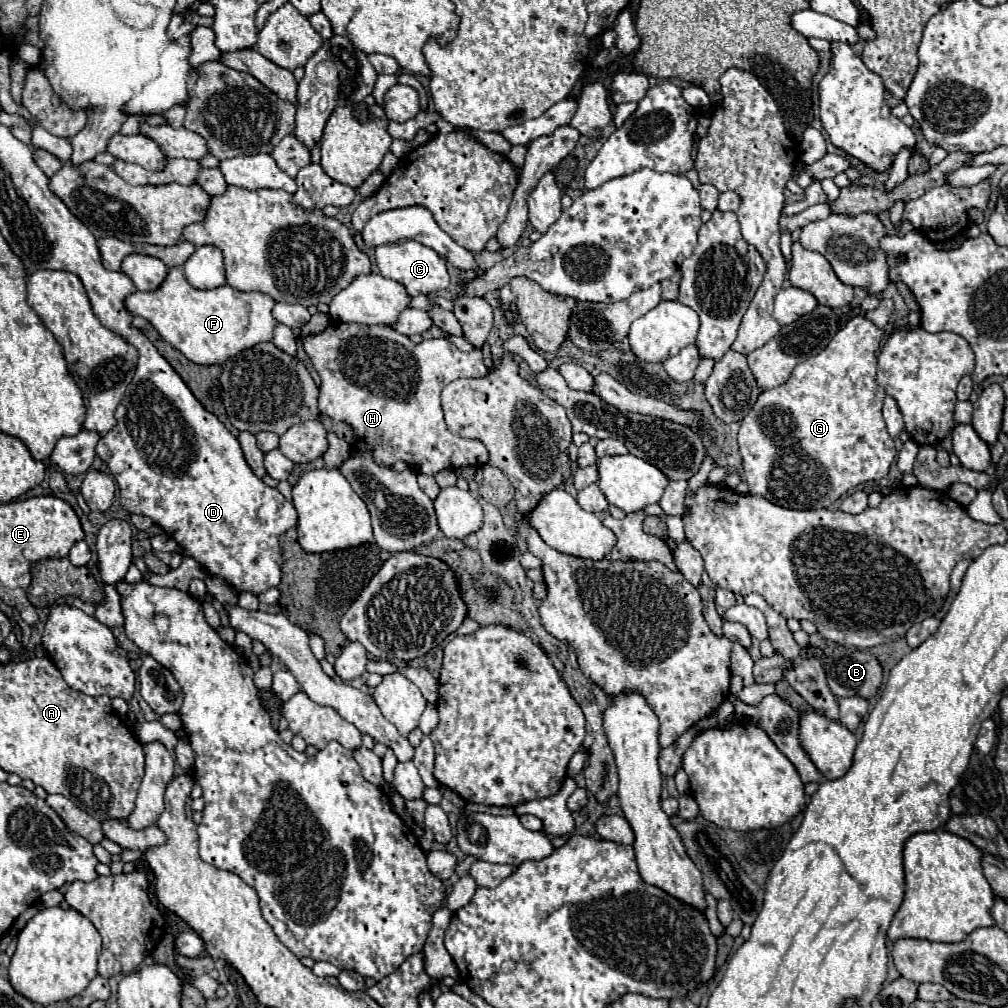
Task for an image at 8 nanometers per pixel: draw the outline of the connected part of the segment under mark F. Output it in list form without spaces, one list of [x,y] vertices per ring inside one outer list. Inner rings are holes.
[[[180,266],[170,268],[158,290],[134,292],[126,298],[126,308],[134,316],[146,318],[160,332],[160,336],[178,348],[188,360],[206,366],[222,364],[246,348],[252,348],[260,342],[270,342],[278,324],[272,316],[274,304],[276,300],[268,294],[244,294],[236,288],[230,288],[228,284],[212,290],[192,288]]]

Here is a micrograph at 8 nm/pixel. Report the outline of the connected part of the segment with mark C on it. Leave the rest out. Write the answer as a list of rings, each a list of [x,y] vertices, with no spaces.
[[[414,240],[378,246],[376,248],[376,264],[378,264],[378,270],[384,278],[390,278],[390,280],[396,280],[396,282],[404,284],[406,290],[410,292],[410,296],[440,292],[440,290],[450,286],[446,260],[438,252],[434,252],[432,248],[428,248],[420,242],[414,242]]]

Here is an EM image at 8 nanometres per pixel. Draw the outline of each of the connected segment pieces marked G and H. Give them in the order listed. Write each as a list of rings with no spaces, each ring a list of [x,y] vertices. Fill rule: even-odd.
[[[856,316],[852,318],[840,332],[838,336],[834,336],[834,340],[818,354],[812,356],[808,360],[804,360],[802,364],[798,364],[790,376],[788,382],[784,382],[778,388],[766,390],[758,396],[756,404],[752,406],[752,410],[744,416],[742,424],[740,424],[740,432],[738,432],[738,446],[740,446],[740,456],[742,456],[742,468],[744,468],[744,480],[750,486],[750,494],[756,496],[764,496],[766,500],[770,500],[772,504],[778,504],[782,508],[794,508],[794,510],[814,510],[814,508],[830,508],[838,498],[842,498],[850,488],[864,484],[868,480],[878,482],[882,480],[888,470],[890,464],[896,460],[896,448],[894,442],[890,438],[890,434],[886,432],[886,424],[882,418],[882,402],[884,402],[884,388],[878,386],[874,382],[874,372],[876,372],[876,348],[880,348],[880,340],[882,340],[882,330],[874,324],[870,324],[870,320],[866,320],[864,316]]]
[[[330,324],[324,332],[306,336],[304,350],[322,380],[318,410],[332,420],[342,420],[352,426],[358,438],[354,442],[354,450],[358,454],[372,456],[378,466],[394,466],[398,460],[404,460],[414,472],[430,476],[462,466],[480,468],[488,462],[488,450],[480,440],[462,438],[446,428],[440,406],[440,392],[444,386],[456,378],[482,378],[490,372],[484,366],[482,352],[478,348],[464,354],[448,338],[432,338],[414,344],[408,336],[396,332],[390,326],[360,324],[358,328],[358,324]]]

